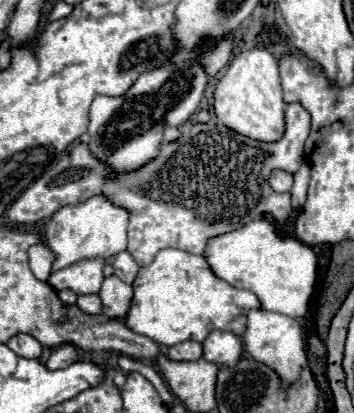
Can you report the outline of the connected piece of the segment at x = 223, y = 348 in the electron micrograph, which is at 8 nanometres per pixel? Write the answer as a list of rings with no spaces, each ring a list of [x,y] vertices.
[[[212,331],[202,347],[204,359],[226,367],[234,367],[242,355],[242,339],[230,331]]]

